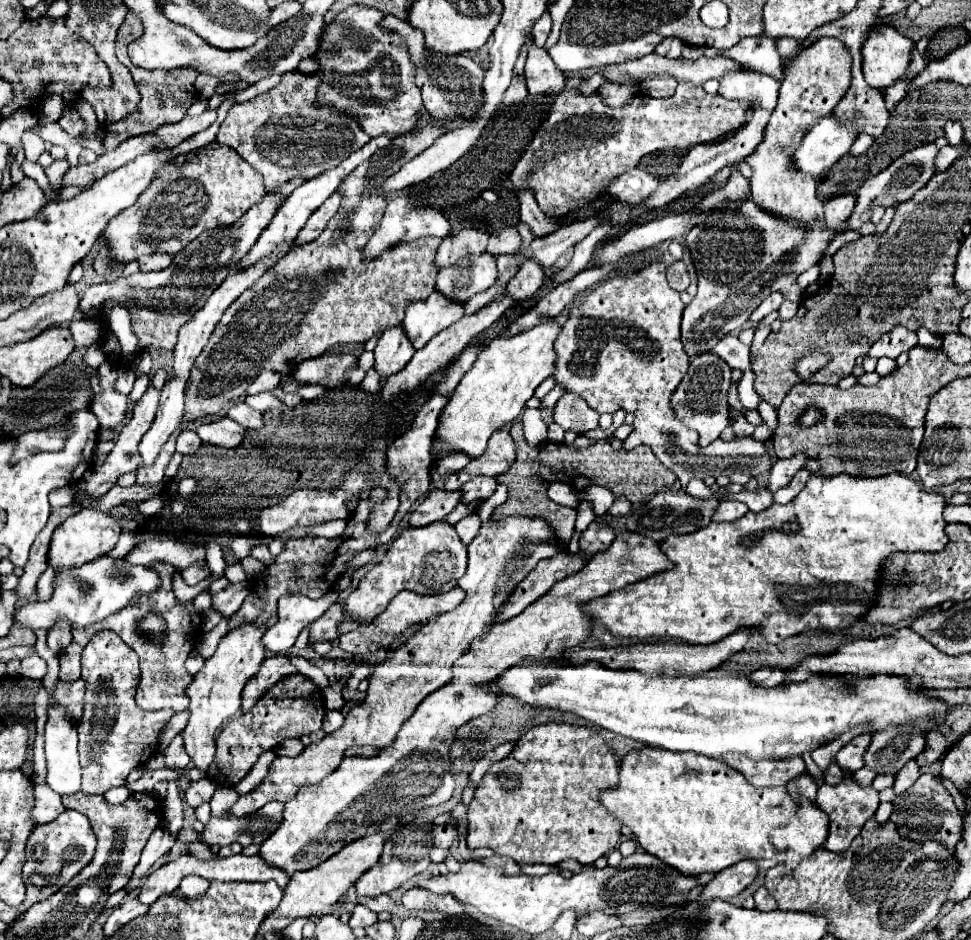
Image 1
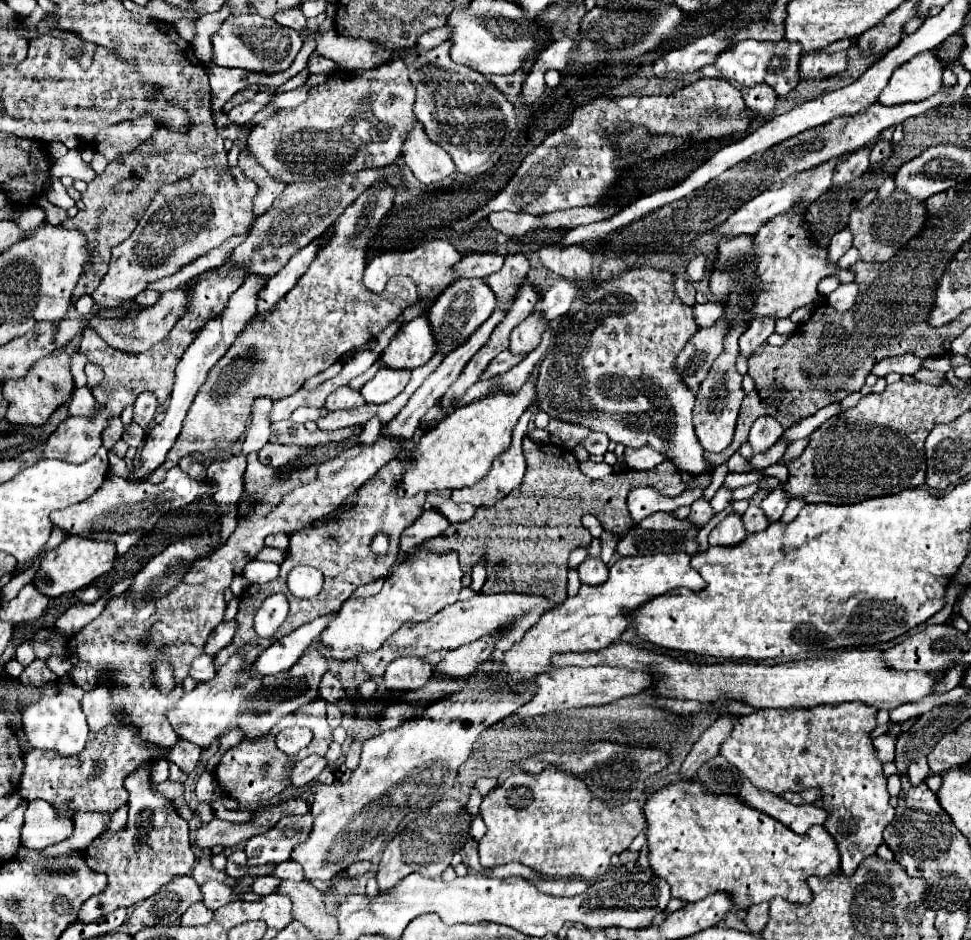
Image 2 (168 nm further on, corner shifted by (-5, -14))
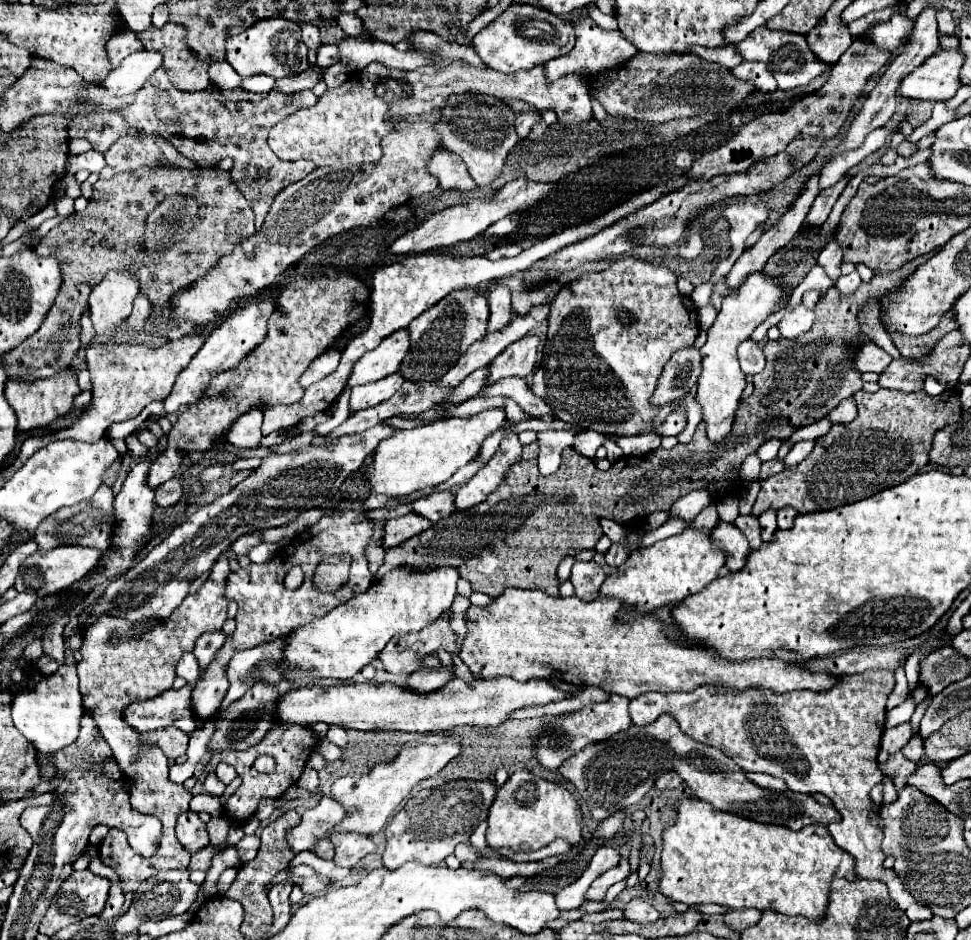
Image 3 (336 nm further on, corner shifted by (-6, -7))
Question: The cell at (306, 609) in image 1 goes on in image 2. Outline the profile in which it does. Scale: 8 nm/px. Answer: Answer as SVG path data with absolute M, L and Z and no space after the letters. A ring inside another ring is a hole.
M335 614L321 616L309 624L299 626L291 634L283 636L281 640L275 640L267 650L259 654L259 658L253 662L249 674L257 676L275 676L279 672L287 672L299 658L301 654L317 640L321 630L331 622Z

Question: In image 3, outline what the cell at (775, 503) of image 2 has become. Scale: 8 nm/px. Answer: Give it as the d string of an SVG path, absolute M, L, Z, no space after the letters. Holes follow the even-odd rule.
M768 509L768 511L764 511L760 517L758 517L758 521L760 521L760 527L762 527L762 539L764 541L770 541L770 537L774 535L774 531L776 531L776 511L774 509Z

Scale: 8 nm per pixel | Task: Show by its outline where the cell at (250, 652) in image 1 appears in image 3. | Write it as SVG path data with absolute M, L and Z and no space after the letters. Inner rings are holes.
M192 687L168 689L148 701L136 701L126 707L126 721L138 731L154 731L160 727L178 727L182 731L194 731L200 727L200 719L192 709Z

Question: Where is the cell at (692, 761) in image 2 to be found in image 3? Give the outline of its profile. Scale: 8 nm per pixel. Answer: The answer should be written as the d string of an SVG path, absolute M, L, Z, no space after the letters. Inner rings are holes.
M670 771L670 773L666 773L666 775L662 775L656 783L656 789L660 789L660 791L666 791L666 789L674 789L674 787L678 787L678 785L682 785L682 779L674 773L674 771Z

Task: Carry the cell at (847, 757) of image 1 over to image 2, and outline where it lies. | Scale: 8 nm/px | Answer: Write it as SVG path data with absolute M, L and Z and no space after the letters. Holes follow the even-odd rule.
M883 734L883 736L879 736L879 738L873 740L875 750L877 750L877 758L879 758L883 764L885 764L885 762L893 762L895 742L897 742L897 736L893 736L893 734Z

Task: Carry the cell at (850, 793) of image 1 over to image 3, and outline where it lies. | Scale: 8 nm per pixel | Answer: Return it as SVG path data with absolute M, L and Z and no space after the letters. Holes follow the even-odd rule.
M864 671L856 675L846 675L842 687L834 687L834 691L828 693L814 693L814 691L794 691L786 695L770 695L770 691L720 693L714 691L714 687L702 687L692 693L646 693L630 701L630 719L634 725L650 725L664 713L674 715L682 733L690 735L694 741L726 751L726 755L730 755L730 759L734 759L744 771L782 777L786 785L798 793L824 793L842 815L840 821L828 825L828 831L832 839L840 845L840 849L844 849L854 857L856 875L884 881L890 889L892 901L898 903L898 907L914 923L930 919L932 911L920 905L910 895L910 891L902 885L894 869L882 867L882 861L886 857L880 847L882 819L880 813L876 811L876 803L870 799L872 787L884 779L876 755L880 751L880 737L884 731L886 697L890 695L892 689L894 689L894 675L890 675L890 671Z

